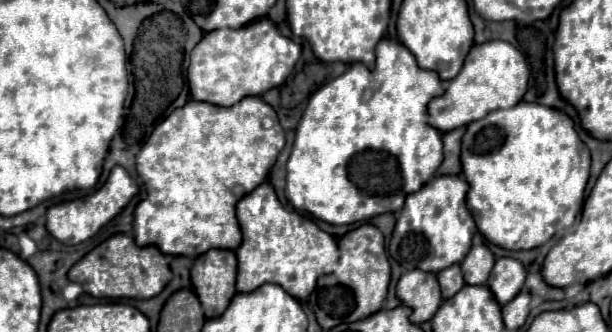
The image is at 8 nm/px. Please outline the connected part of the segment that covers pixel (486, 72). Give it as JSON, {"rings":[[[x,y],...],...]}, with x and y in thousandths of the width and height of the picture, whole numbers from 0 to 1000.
{"rings":[[[799,120],[789,133],[776,133],[763,163],[763,181],[734,253],[724,289],[704,301],[701,313],[701,373],[717,398],[734,398],[750,380],[763,380],[796,337],[815,325],[835,325],[851,307],[864,241],[864,205],[858,169],[825,120]]]}

